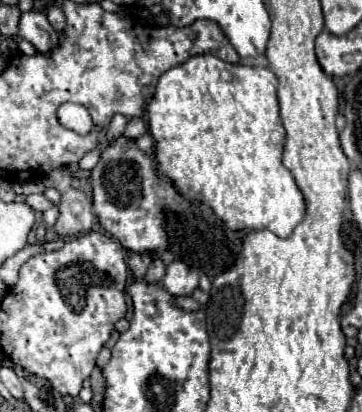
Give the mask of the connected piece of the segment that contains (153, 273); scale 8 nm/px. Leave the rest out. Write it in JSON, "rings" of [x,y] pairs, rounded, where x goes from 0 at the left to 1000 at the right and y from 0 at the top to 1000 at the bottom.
{"rings":[[[428,626],[423,636],[417,636],[417,646],[406,650],[406,665],[401,665],[401,684],[412,684],[412,689],[423,689],[423,684],[439,684],[445,675],[450,675],[450,665],[456,665],[456,641],[439,631],[439,626]]]}

